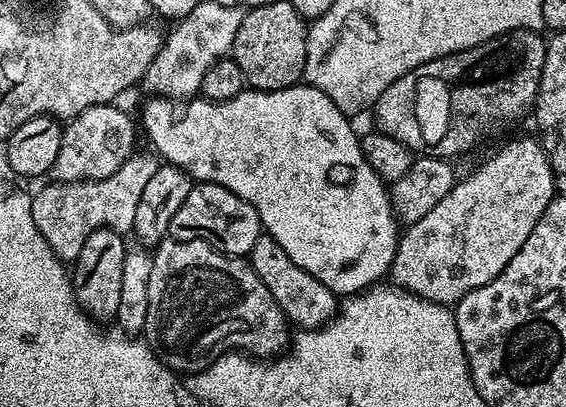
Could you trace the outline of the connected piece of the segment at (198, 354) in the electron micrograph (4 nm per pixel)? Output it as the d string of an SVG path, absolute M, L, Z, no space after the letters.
M164 239L154 246L151 258L153 259L153 272L149 274L149 315L145 315L145 327L141 333L151 350L159 356L161 364L168 365L170 369L174 369L180 375L190 375L200 373L224 353L238 351L256 359L271 359L282 354L288 348L289 322L287 316L281 311L281 307L277 307L273 295L269 295L269 287L265 287L265 283L261 283L261 279L257 279L257 271L253 271L250 260L242 257L227 257L203 241L173 241L170 239Z

